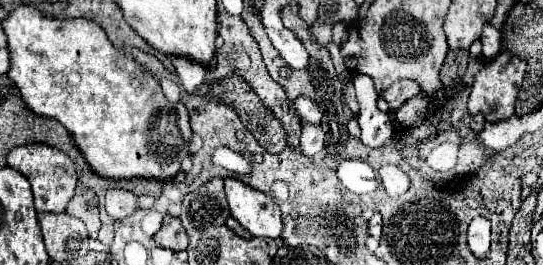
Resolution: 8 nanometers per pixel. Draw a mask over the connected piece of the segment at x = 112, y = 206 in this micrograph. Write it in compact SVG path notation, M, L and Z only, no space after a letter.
M121 188L107 190L105 210L113 220L123 220L137 210L137 196L133 192L127 192Z

